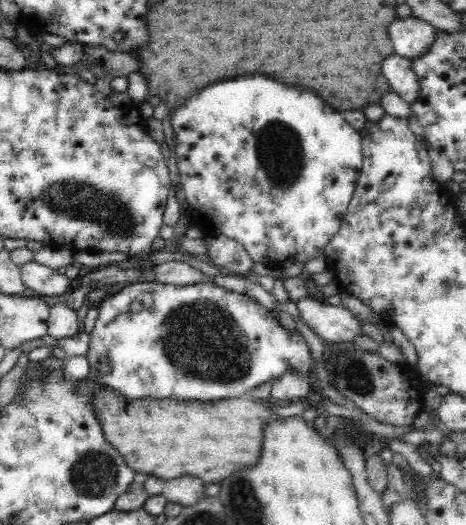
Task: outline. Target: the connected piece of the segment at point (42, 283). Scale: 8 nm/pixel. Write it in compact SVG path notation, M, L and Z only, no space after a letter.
M35 260L26 263L20 270L23 283L39 296L61 296L74 285L74 283L70 283L70 279L65 274L61 275L57 270L39 264Z

